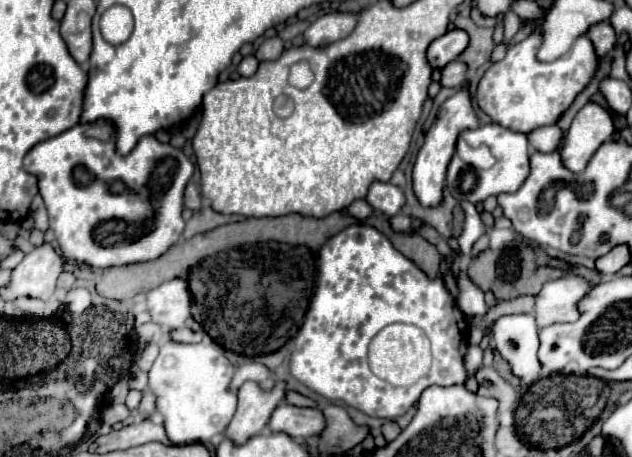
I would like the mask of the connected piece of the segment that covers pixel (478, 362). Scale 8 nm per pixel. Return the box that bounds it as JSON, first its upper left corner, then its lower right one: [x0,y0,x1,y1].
[464,346,482,378]

